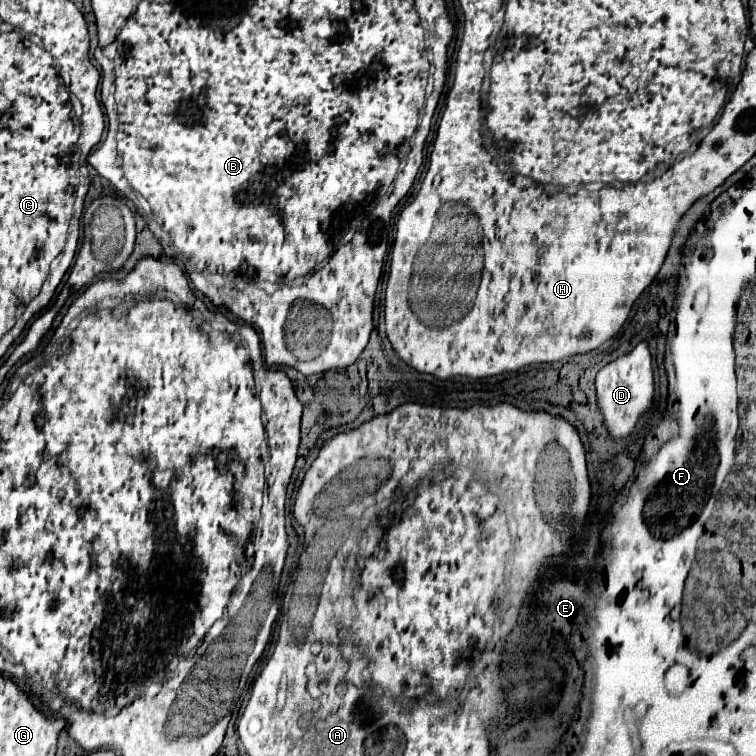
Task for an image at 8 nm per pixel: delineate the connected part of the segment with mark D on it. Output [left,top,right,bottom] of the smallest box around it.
[595,341,655,441]

